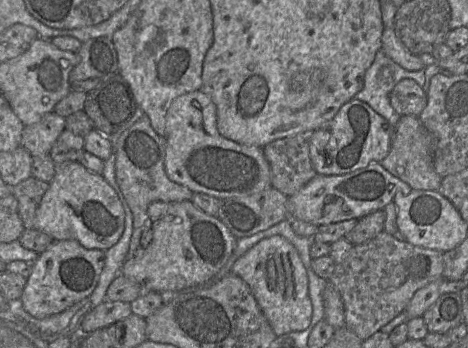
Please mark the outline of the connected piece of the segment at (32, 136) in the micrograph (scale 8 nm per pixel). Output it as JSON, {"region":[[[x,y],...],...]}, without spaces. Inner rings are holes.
{"region":[[[54,111],[40,121],[25,126],[22,133],[22,146],[32,157],[49,155],[58,137],[65,129],[66,118]]]}

